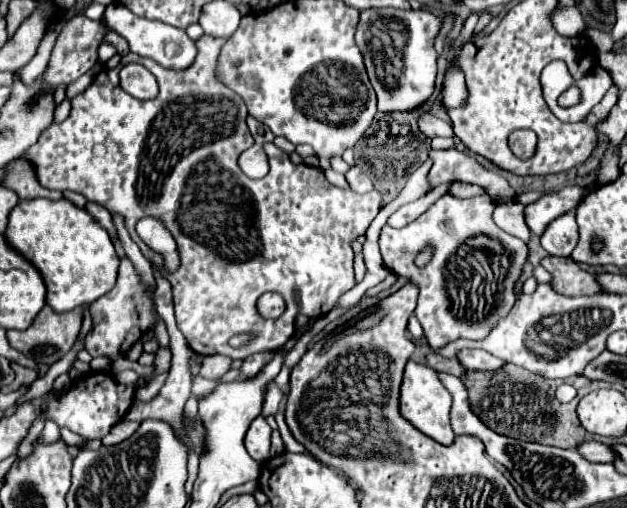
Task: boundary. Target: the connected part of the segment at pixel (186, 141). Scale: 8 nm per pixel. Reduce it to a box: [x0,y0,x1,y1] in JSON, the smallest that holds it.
[23,35,381,359]

